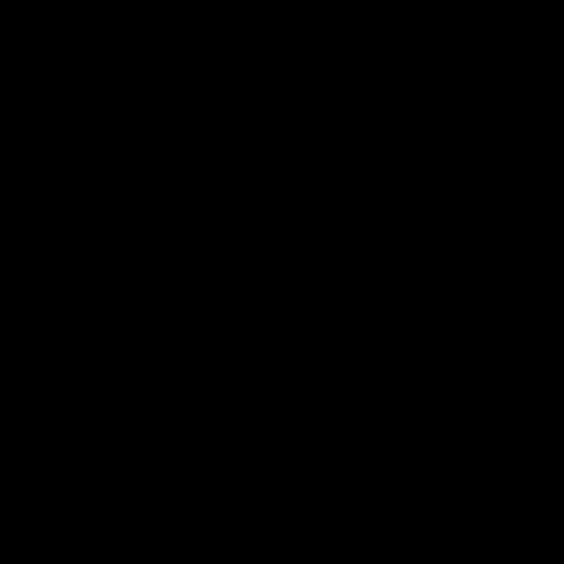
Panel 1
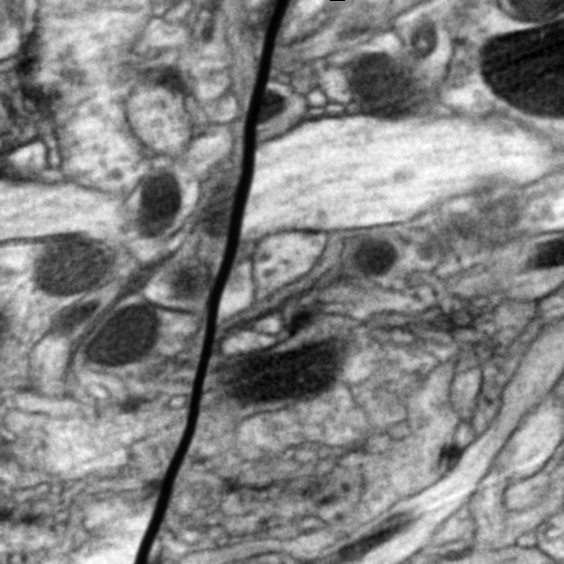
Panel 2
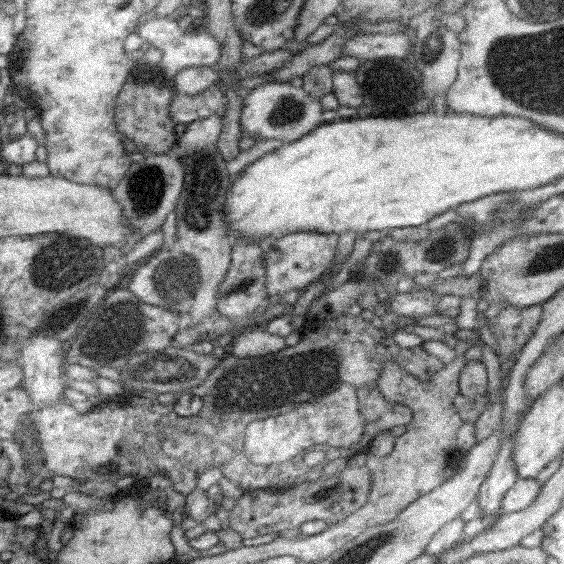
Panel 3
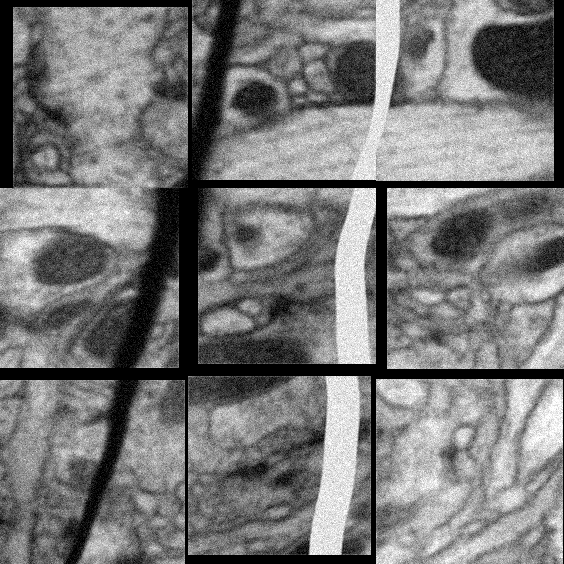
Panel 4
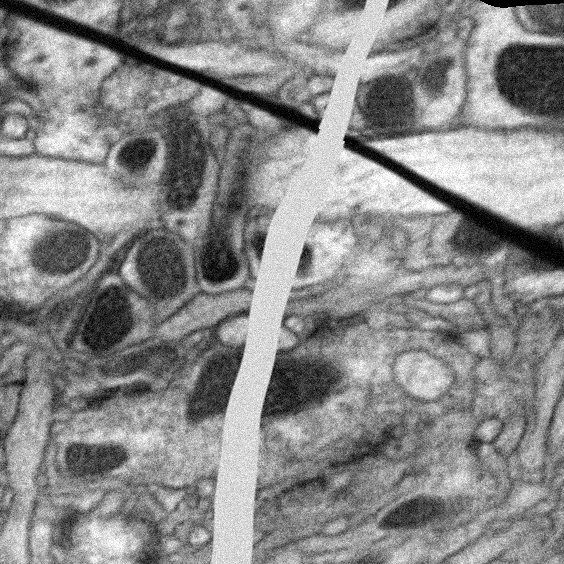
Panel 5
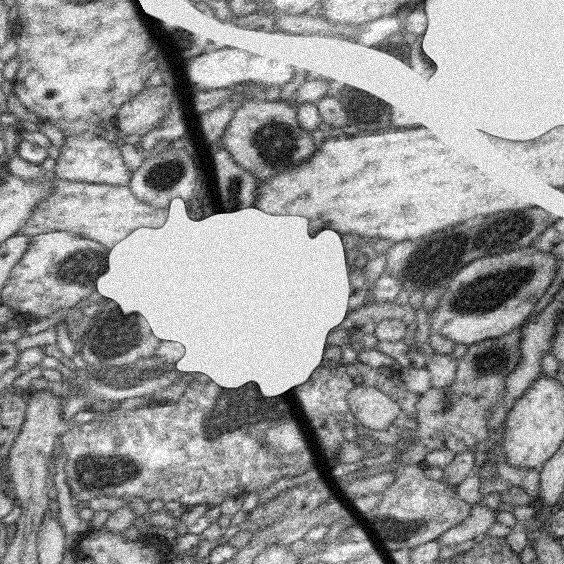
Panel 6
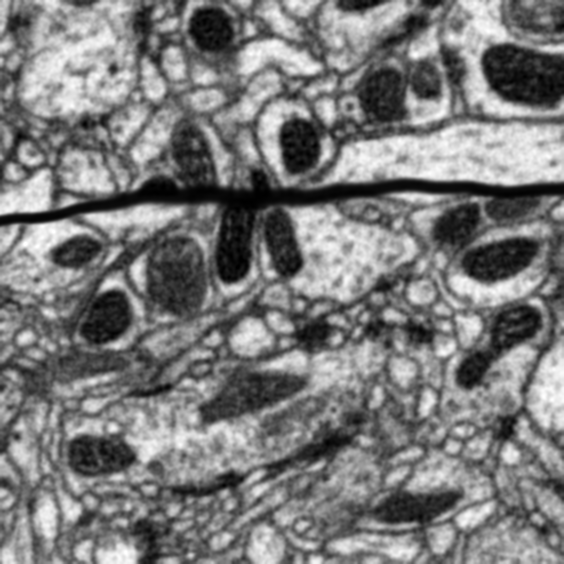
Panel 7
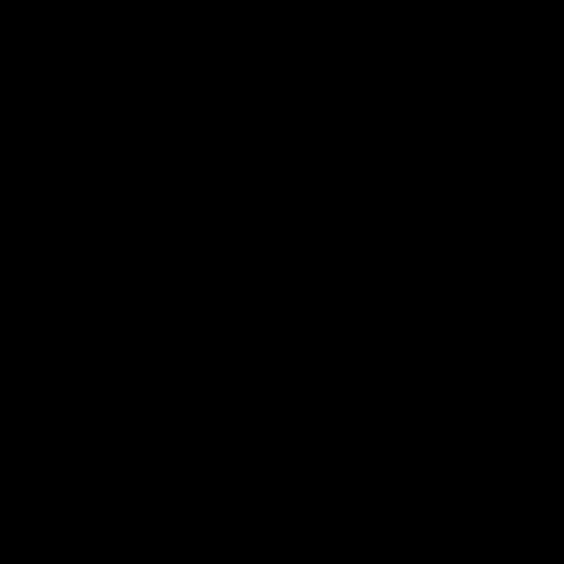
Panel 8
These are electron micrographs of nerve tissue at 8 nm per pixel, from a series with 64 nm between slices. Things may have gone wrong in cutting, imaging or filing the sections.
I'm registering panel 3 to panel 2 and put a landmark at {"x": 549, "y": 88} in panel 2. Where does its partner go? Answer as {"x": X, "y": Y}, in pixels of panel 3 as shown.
{"x": 556, "y": 90}

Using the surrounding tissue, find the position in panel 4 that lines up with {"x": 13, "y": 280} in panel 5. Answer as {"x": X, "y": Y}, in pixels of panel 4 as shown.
{"x": 15, "y": 287}

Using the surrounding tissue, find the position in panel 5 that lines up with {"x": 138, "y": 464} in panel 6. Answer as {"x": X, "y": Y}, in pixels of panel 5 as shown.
{"x": 126, "y": 451}

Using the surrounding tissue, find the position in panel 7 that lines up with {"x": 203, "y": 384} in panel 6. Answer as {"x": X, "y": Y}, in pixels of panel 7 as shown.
{"x": 199, "y": 373}

